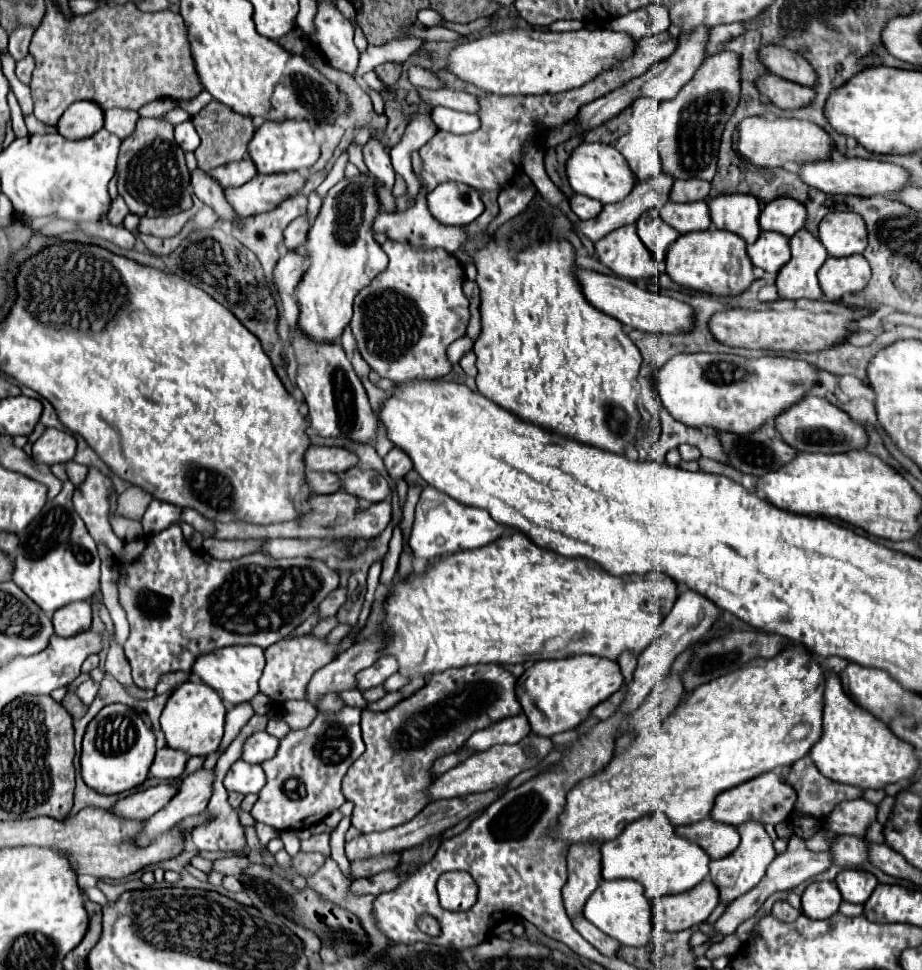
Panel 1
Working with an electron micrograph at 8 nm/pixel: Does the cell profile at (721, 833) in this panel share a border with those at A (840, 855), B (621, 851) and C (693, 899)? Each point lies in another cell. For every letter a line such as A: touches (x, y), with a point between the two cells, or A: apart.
A: apart
B: touches (692, 842)
C: apart

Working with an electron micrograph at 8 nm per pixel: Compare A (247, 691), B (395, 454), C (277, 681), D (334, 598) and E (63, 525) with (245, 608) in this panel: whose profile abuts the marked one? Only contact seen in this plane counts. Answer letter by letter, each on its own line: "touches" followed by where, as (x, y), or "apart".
A: touches (222, 647)
B: apart
C: touches (276, 641)
D: touches (325, 597)
E: touches (82, 519)

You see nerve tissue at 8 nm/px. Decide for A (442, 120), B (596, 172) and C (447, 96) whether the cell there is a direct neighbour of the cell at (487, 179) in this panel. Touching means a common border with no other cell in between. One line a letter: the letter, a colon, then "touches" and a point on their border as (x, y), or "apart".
A: touches (464, 132)
B: apart
C: touches (478, 104)

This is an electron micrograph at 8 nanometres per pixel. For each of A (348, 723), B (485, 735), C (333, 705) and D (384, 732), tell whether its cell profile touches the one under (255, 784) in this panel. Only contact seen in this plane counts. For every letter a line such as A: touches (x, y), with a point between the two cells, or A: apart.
A: touches (265, 777)
B: apart
C: apart
D: apart

